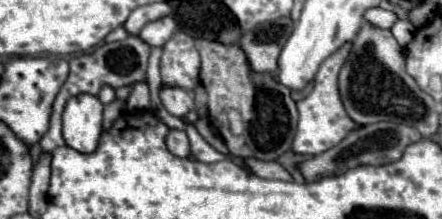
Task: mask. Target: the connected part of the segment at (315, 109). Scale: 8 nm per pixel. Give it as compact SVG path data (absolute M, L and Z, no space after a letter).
M344 43L338 51L334 51L320 65L316 79L314 79L314 89L310 91L308 97L298 101L300 121L298 121L298 131L296 131L296 137L292 143L294 151L304 153L304 155L318 155L318 153L338 145L350 131L356 129L356 123L348 117L348 113L342 105L342 99L340 99L340 91L338 91L338 73L350 55L350 47L352 47L352 43Z

